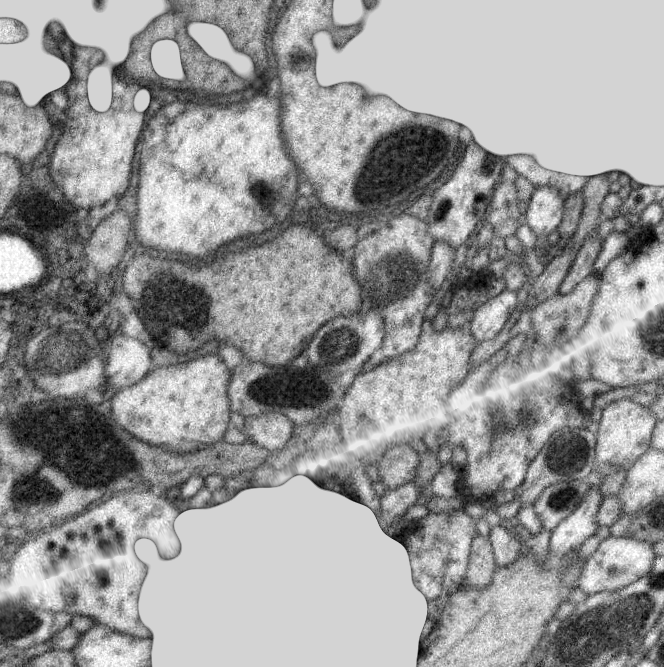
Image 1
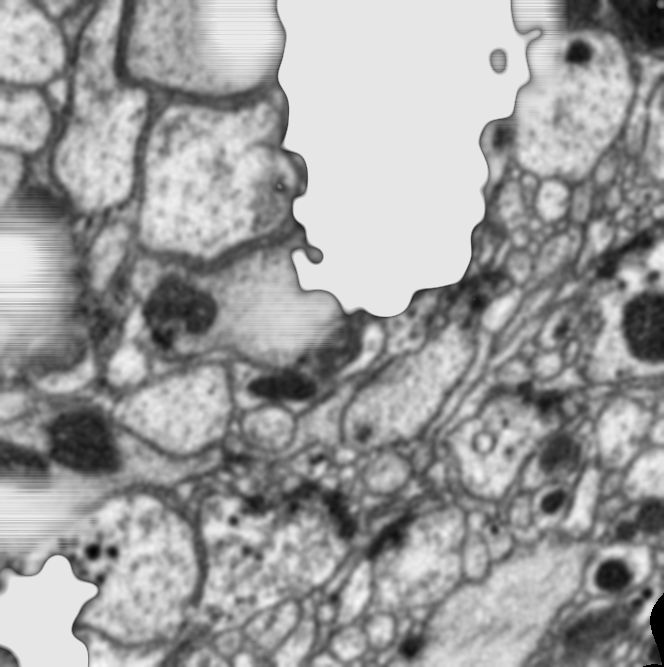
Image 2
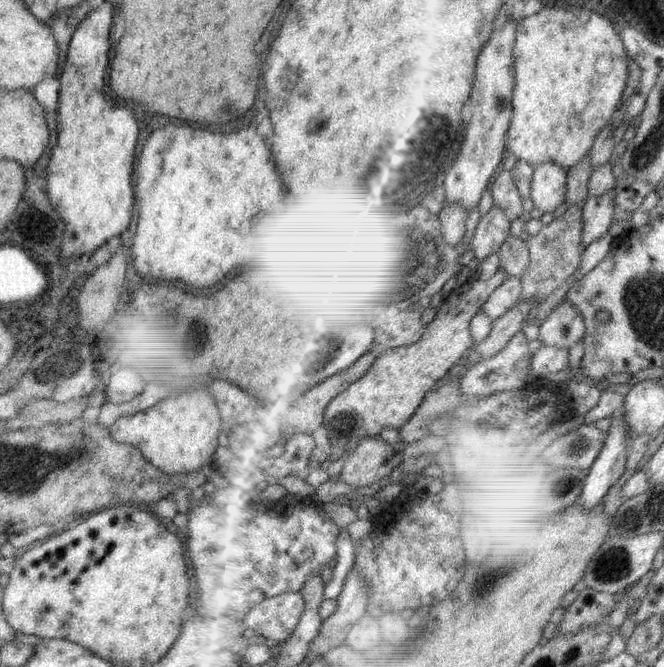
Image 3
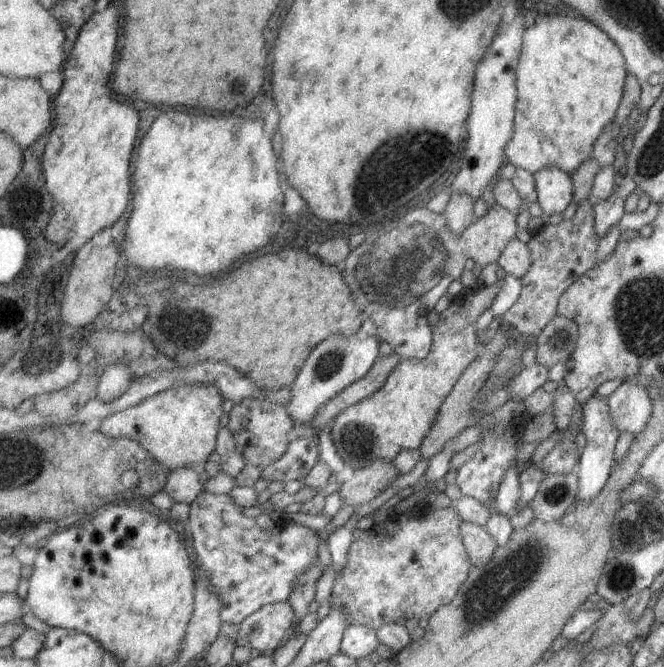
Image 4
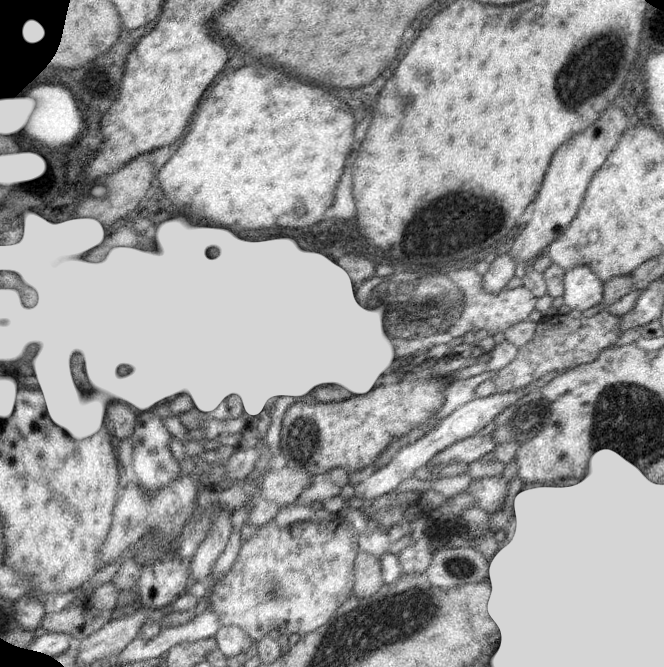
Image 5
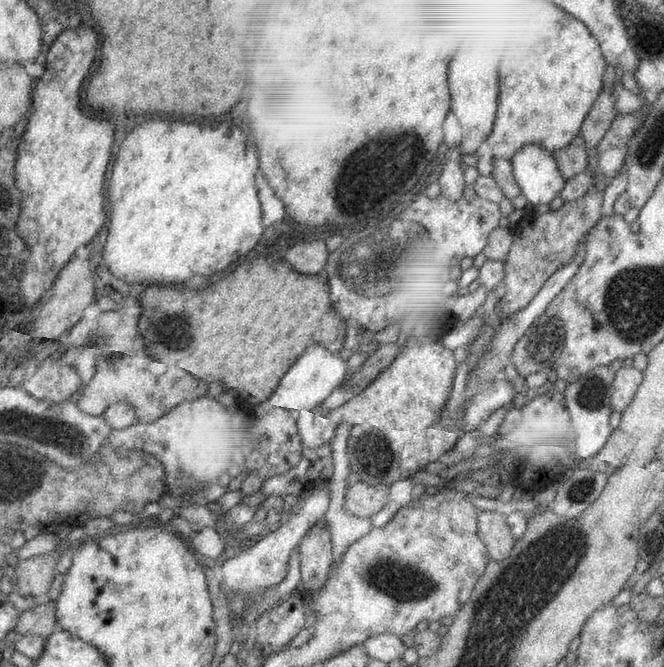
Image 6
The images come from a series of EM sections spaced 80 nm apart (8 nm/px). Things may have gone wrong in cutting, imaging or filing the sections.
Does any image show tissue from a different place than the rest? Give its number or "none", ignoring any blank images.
none

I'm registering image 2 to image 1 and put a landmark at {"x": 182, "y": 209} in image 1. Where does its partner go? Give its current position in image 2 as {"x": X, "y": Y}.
{"x": 189, "y": 206}

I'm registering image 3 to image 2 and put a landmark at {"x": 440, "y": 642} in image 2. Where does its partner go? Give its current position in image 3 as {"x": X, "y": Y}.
{"x": 444, "y": 636}

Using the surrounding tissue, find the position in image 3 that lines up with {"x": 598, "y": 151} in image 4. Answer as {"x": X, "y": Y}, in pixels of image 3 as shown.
{"x": 594, "y": 141}

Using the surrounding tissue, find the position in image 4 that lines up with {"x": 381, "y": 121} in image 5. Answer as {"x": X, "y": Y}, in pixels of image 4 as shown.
{"x": 281, "y": 125}

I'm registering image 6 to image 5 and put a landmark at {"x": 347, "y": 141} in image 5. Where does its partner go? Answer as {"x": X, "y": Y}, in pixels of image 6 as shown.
{"x": 248, "y": 151}

